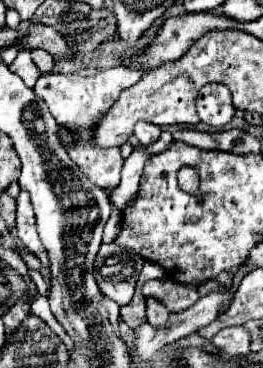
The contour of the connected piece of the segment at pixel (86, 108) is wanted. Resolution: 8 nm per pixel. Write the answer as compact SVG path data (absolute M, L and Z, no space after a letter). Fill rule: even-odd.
M111 67L103 69L95 75L61 75L61 73L47 73L41 75L35 85L35 95L39 95L51 115L55 117L57 125L67 129L73 137L71 143L65 145L69 157L77 163L77 167L89 177L89 181L101 189L115 189L121 181L121 167L123 157L119 149L101 149L93 143L93 133L99 119L109 111L109 107L119 99L121 91L135 85L145 69L131 69L131 67Z

